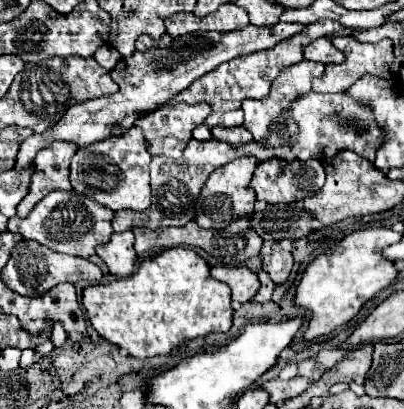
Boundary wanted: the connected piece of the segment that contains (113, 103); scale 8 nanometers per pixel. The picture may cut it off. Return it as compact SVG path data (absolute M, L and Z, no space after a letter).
M285 22L273 24L271 28L259 28L249 24L239 32L227 32L223 36L219 36L219 32L211 32L211 36L179 36L173 40L169 48L151 48L147 52L135 52L127 60L119 60L119 64L113 68L113 72L117 72L117 84L121 88L117 94L73 104L55 126L51 126L43 134L33 134L31 138L27 138L19 148L17 168L23 168L27 160L33 160L39 150L47 148L47 144L55 140L71 140L79 146L87 146L111 136L111 124L121 124L127 130L133 126L139 112L147 112L157 104L165 104L181 90L185 90L193 80L211 72L219 64L229 62L243 54L273 48L281 40L305 32L305 28L307 28L305 24L285 24Z

